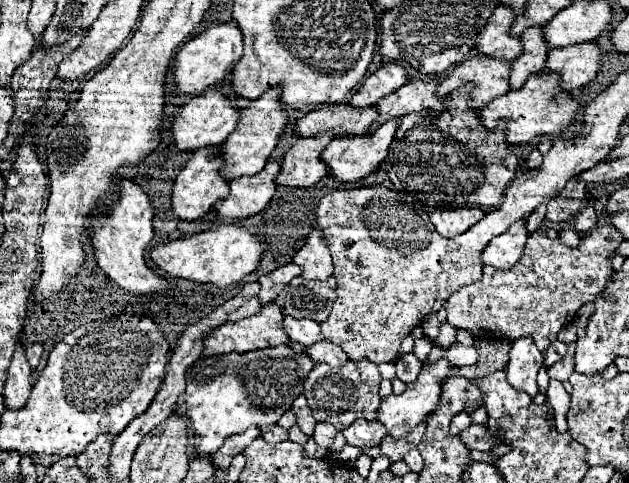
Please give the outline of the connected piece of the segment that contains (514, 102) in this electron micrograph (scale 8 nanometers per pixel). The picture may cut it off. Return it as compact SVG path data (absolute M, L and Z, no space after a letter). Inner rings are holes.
M540 72L540 74L532 74L520 90L510 90L508 94L490 102L480 112L480 118L488 130L492 130L496 126L498 118L506 120L506 124L508 124L506 140L510 144L522 144L536 136L564 132L570 124L576 122L576 114L580 108L582 108L582 104L570 92L560 88L560 74Z

